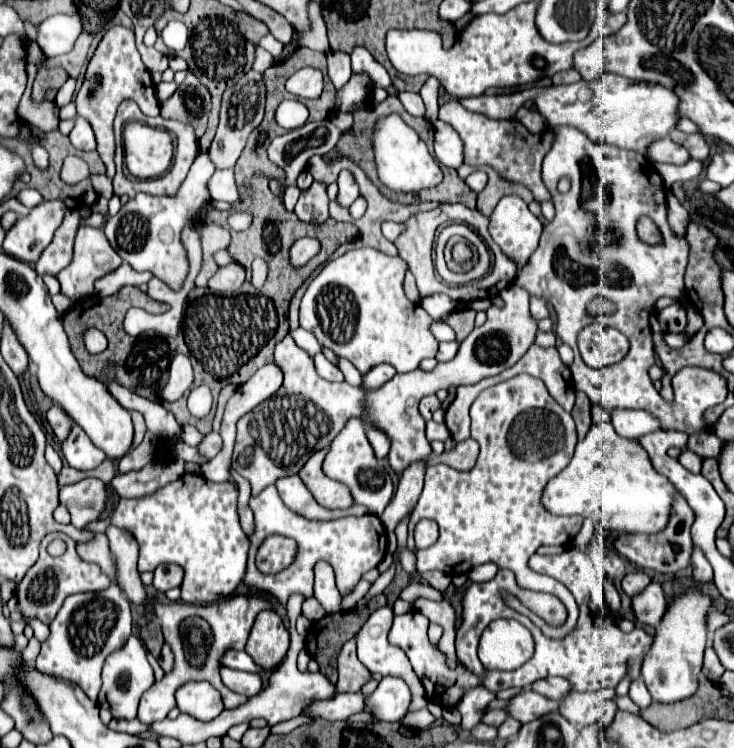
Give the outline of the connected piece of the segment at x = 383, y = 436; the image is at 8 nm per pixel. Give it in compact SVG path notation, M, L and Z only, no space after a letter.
M369 427L369 429L367 429L367 437L369 437L369 443L371 443L375 455L377 455L379 459L385 459L385 457L389 455L389 449L391 449L391 439L389 439L389 435L387 435L385 431L377 429L377 427Z

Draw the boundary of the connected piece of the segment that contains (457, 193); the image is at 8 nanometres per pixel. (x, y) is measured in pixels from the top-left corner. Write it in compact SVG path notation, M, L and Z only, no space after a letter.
M439 164L443 172L443 180L437 187L422 190L418 194L421 202L440 202L440 203L463 203L469 209L477 207L477 193L467 187L463 179L459 179L455 169L449 169Z

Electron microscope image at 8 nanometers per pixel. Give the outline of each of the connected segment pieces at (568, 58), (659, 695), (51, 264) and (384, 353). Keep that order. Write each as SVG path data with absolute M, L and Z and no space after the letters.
M531 1L503 15L477 15L449 50L443 48L442 39L435 31L395 29L387 33L387 55L399 73L437 77L445 89L453 89L453 97L477 97L489 87L517 87L573 69L575 51L589 43L547 43L535 25L537 7L539 3Z
M703 589L681 591L667 609L667 615L657 627L655 641L643 659L641 677L657 703L677 703L691 697L699 687L703 667L703 651L707 641L705 613L711 607L711 597Z
M67 211L63 225L55 233L55 239L51 245L41 253L41 257L35 263L35 271L39 275L57 275L73 261L73 241L77 235L81 223L79 211Z
M355 249L325 263L321 273L309 283L301 301L301 327L311 331L323 347L331 349L339 357L349 359L363 375L381 363L393 365L397 373L417 369L425 357L435 357L437 339L431 333L433 319L427 315L427 311L405 297L403 279L407 271L409 267L401 257L389 257L375 249Z

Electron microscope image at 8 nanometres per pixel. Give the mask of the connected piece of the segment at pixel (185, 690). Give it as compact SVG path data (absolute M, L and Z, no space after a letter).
M189 681L181 685L175 693L175 699L181 713L201 721L211 721L223 711L221 693L207 681Z

